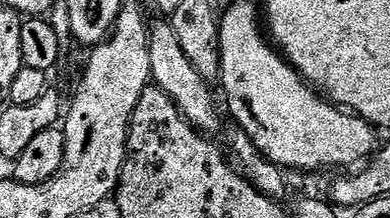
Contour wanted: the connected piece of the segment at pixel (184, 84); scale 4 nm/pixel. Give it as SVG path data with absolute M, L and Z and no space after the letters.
M172 20L153 21L149 27L149 46L151 47L151 81L161 88L165 94L177 104L177 109L194 127L213 135L213 132L221 125L221 117L213 106L213 93L210 82L195 71L191 59L183 51L179 43L179 35L175 35L175 27Z

